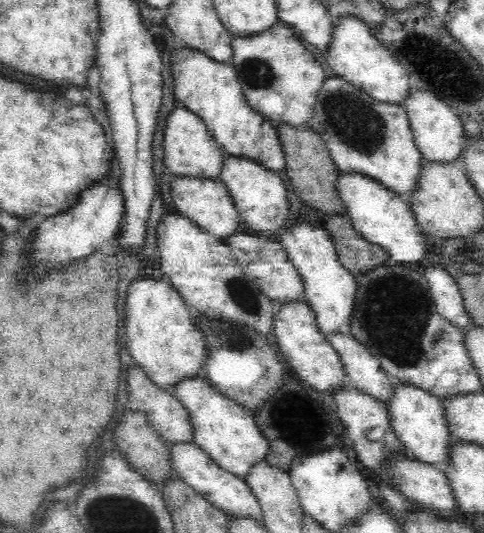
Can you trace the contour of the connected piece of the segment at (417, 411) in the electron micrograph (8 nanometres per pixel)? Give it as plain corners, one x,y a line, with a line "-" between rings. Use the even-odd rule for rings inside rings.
392,382
392,387
391,395
386,402
387,415
391,430
402,444
402,448
420,461
446,464
449,444
454,438
449,434
445,418
443,418
441,399
412,383

